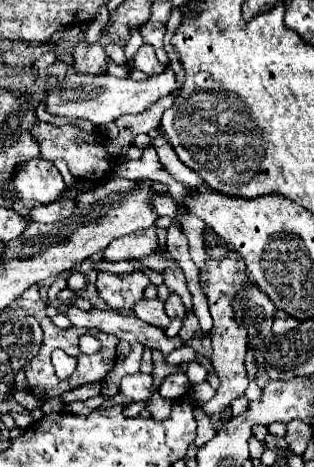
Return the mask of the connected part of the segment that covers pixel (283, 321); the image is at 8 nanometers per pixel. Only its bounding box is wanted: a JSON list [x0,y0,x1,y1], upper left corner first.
[272,310,298,334]

